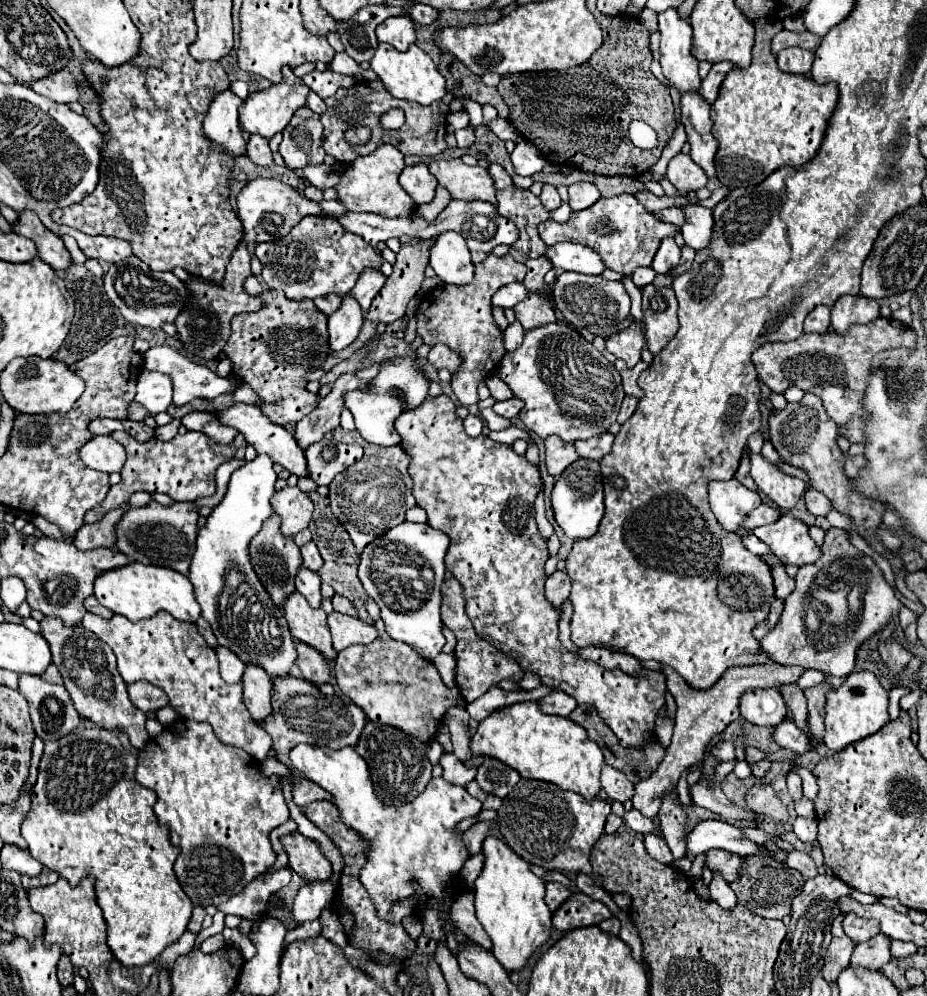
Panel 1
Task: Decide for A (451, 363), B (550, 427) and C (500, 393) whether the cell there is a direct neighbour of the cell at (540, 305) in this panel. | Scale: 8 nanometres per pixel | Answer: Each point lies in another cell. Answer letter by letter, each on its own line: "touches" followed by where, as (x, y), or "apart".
A: apart
B: touches (540, 326)
C: apart

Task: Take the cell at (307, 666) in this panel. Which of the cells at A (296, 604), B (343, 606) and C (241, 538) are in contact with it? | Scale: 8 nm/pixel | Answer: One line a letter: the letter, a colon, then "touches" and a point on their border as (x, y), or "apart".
A: touches (315, 649)
B: apart
C: touches (296, 651)

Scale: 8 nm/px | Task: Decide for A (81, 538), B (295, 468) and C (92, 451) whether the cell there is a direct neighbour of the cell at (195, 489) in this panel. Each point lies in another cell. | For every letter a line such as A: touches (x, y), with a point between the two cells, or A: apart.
A: touches (102, 515)
B: touches (243, 437)
C: touches (123, 449)

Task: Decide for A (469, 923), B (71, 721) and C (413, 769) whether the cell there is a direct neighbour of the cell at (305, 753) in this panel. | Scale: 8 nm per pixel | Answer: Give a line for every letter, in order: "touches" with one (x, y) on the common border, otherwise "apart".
A: touches (450, 908)
B: apart
C: touches (374, 787)

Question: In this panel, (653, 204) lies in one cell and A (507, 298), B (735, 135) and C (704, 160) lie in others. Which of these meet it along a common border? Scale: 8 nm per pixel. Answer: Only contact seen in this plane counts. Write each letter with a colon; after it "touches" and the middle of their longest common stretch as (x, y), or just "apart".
A: apart
B: apart
C: apart

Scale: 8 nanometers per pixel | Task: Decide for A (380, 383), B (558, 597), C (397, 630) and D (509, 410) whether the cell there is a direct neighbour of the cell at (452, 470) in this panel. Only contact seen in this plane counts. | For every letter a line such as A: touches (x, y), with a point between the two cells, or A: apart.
A: touches (399, 417)
B: touches (548, 601)
C: touches (448, 541)
D: apart

